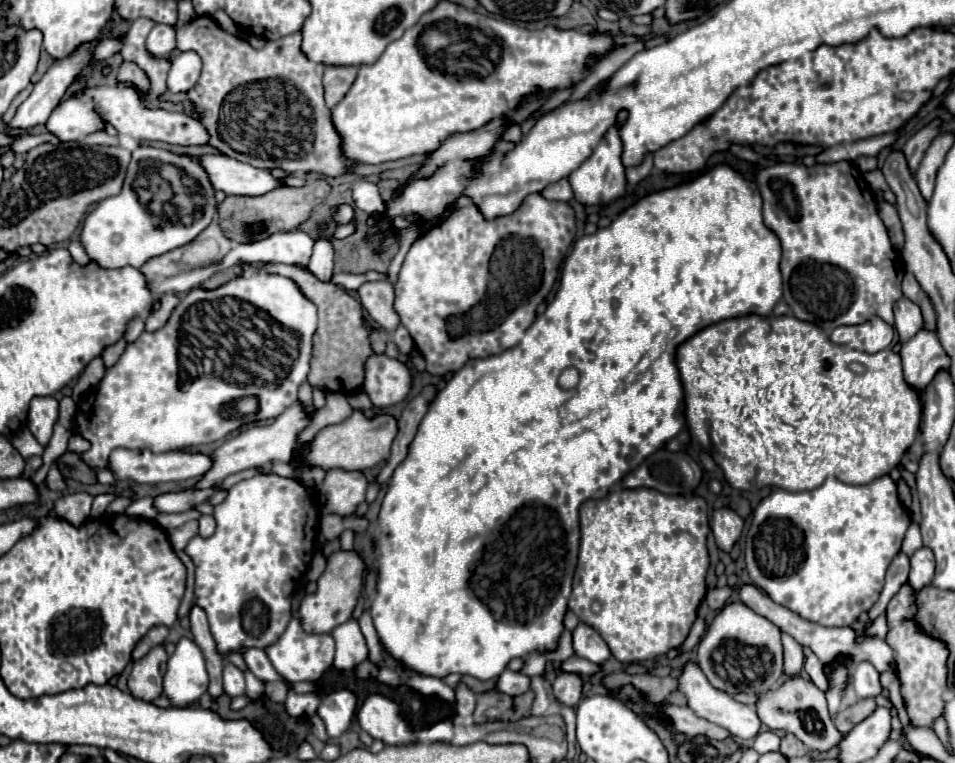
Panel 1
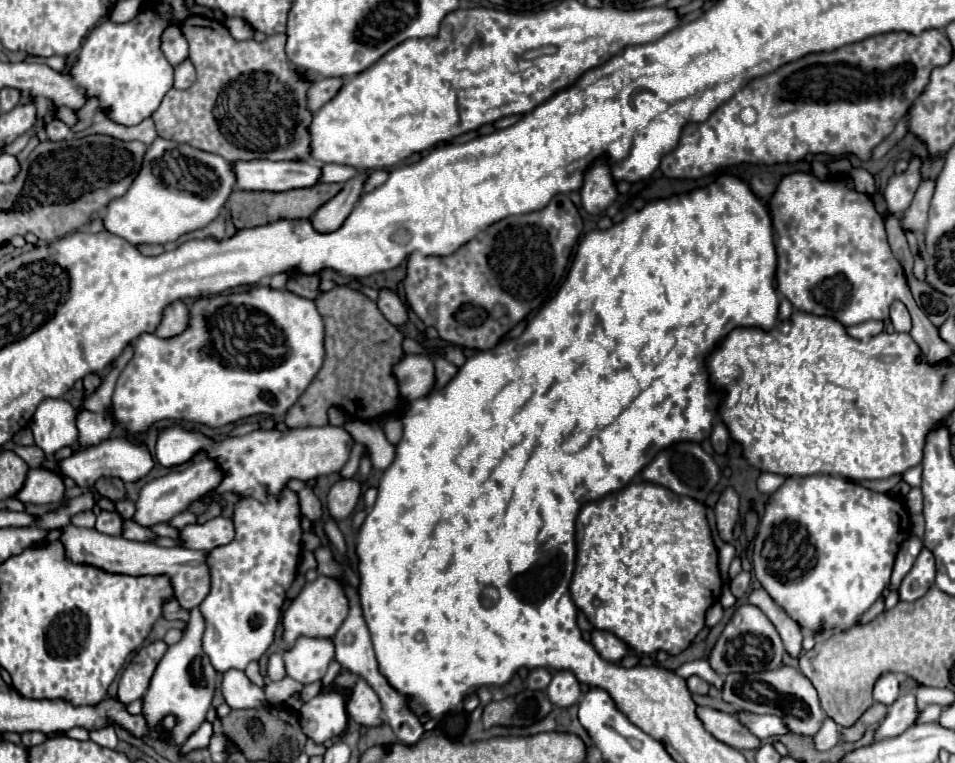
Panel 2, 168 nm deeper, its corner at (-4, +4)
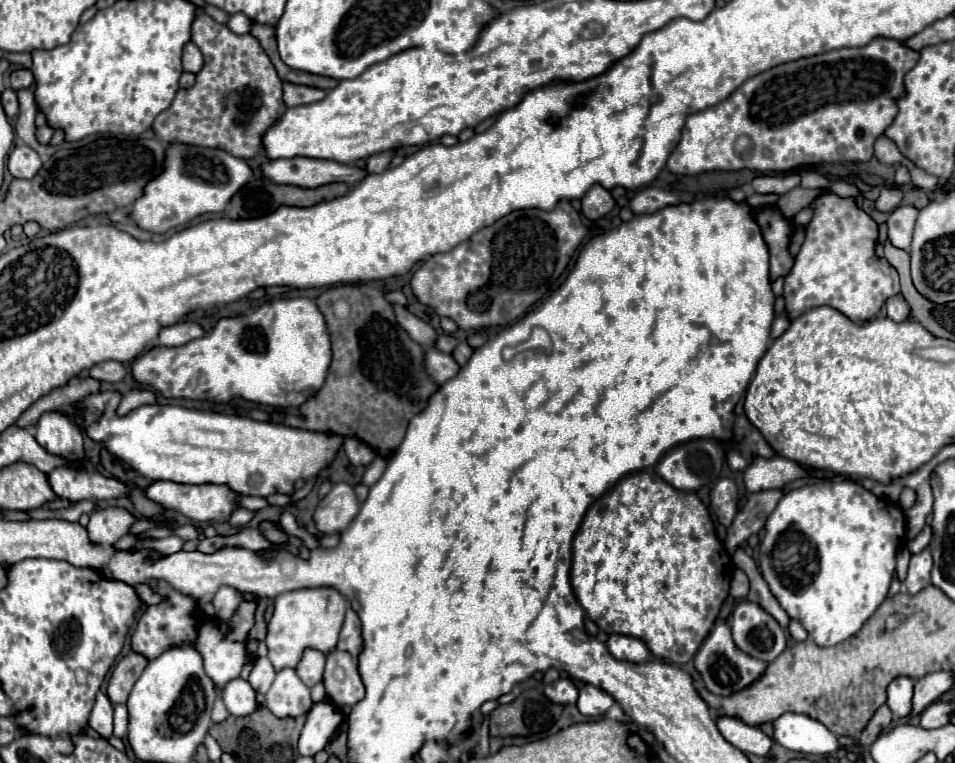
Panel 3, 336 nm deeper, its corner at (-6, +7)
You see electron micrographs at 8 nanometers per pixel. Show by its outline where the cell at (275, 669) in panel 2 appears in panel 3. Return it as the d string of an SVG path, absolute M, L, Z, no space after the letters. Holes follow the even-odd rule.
M282 669L266 693L266 707L276 717L298 717L310 711L310 689L300 681L294 669Z

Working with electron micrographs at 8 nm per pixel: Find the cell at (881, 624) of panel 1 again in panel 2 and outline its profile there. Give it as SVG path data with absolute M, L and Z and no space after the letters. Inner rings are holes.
M922 548L922 552L916 558L912 570L902 580L902 586L898 590L900 600L902 602L912 602L912 600L922 598L930 590L930 586L934 584L934 576L936 576L934 554L928 548Z

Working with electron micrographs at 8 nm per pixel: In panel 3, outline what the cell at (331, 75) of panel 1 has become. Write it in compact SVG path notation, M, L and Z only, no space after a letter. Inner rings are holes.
M284 81L284 103L286 107L298 107L298 105L308 105L320 101L326 93L316 87L304 87L304 85L294 85L290 81Z

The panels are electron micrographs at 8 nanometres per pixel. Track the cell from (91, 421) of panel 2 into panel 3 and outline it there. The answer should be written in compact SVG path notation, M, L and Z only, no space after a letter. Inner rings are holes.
M132 389L128 391L128 395L122 397L122 403L118 405L118 415L126 415L128 411L146 403L156 403L156 393L152 389Z

